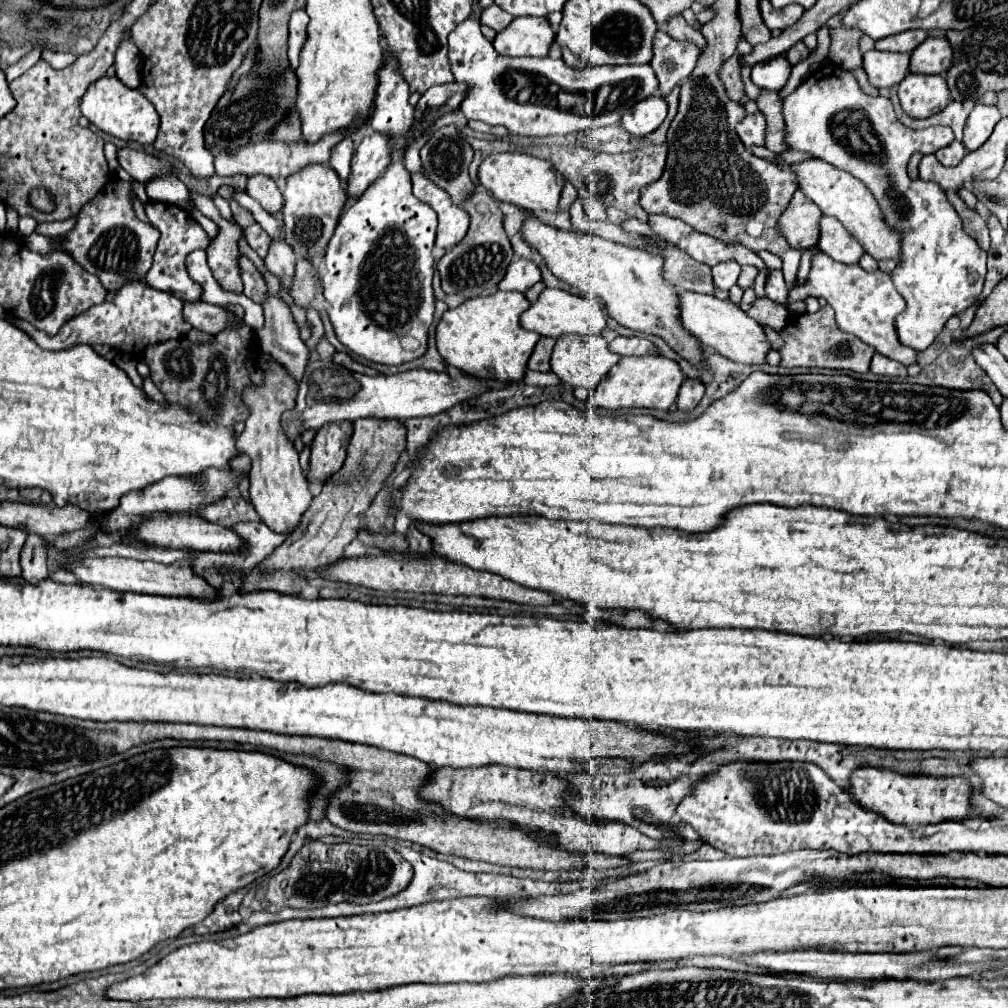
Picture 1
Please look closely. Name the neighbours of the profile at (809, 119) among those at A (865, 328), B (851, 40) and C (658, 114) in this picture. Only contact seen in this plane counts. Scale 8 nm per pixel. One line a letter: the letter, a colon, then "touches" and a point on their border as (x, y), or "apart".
A: touches (897, 315)
B: touches (842, 67)
C: apart

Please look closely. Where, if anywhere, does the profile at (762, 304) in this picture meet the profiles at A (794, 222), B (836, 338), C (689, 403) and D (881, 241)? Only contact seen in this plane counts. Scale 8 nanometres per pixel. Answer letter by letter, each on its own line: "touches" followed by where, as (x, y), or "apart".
A: apart
B: touches (784, 325)
C: apart
D: apart

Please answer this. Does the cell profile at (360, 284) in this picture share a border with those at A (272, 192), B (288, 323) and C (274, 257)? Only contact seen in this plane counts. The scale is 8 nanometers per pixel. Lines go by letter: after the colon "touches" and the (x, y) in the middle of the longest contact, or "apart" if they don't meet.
A: apart
B: apart
C: apart

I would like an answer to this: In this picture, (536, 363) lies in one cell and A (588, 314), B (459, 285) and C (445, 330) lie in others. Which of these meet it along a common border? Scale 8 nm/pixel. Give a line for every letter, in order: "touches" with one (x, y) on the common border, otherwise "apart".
A: touches (549, 337)
B: apart
C: touches (531, 352)

